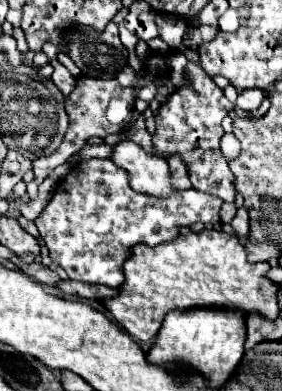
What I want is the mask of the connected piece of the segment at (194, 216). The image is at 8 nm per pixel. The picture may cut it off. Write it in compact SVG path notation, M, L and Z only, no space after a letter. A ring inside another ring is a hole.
M86 159L56 183L50 203L34 223L46 241L50 259L58 263L70 279L120 289L124 263L136 245L156 247L174 241L180 235L180 227L190 227L198 221L216 225L220 223L220 205L222 199L198 193L196 189L180 191L178 197L170 197L170 201L136 193L128 183L128 173L112 159Z

